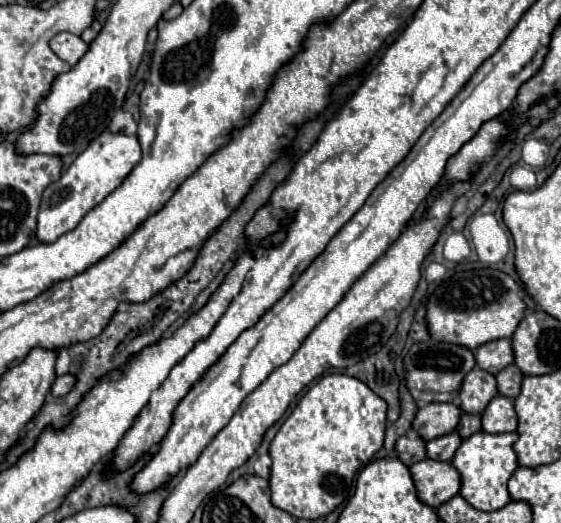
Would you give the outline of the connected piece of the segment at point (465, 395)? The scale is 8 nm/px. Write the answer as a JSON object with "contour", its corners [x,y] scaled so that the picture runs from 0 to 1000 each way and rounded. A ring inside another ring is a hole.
{"contour":[[[843,704],[832,715],[832,727],[825,727],[825,742],[818,753],[822,784],[840,788],[840,792],[857,792],[875,769],[875,761],[882,761],[886,753],[889,746],[886,746],[882,719],[857,704]]]}

